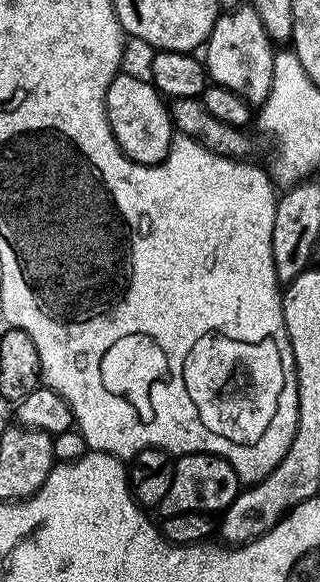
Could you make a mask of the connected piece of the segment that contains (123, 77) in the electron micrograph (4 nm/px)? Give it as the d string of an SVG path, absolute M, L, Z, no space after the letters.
M120 72L108 83L106 112L112 135L122 152L131 162L143 166L156 166L162 162L172 146L174 127L172 116L165 99L147 77L135 78Z

